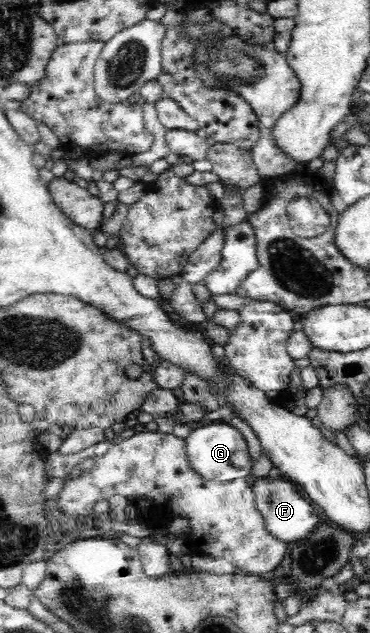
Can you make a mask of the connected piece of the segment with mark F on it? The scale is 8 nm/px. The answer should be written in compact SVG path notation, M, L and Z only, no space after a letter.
M269 474L262 478L248 476L246 480L251 484L255 494L256 507L264 517L265 529L275 538L285 543L295 543L305 539L309 533L324 521L321 512L307 498L303 498L295 483L280 475L277 479L270 479Z

